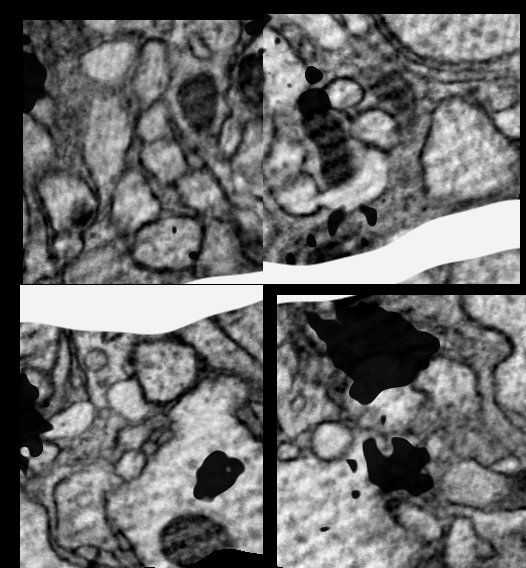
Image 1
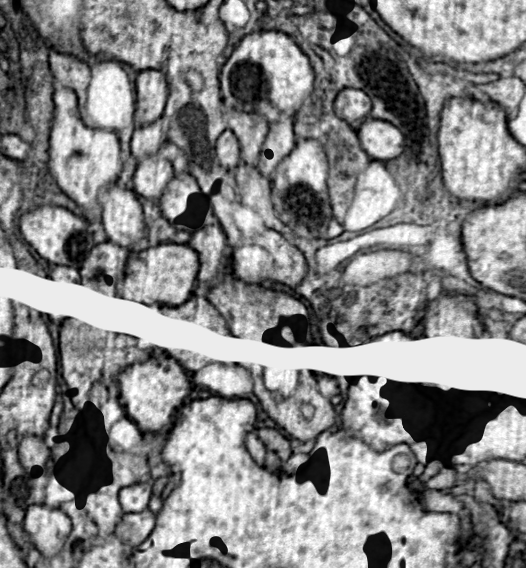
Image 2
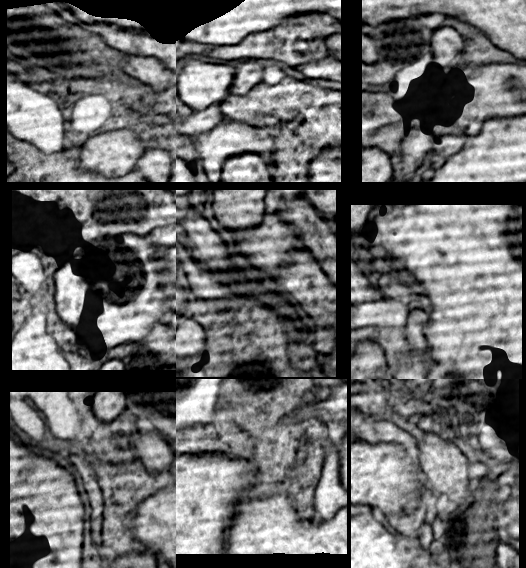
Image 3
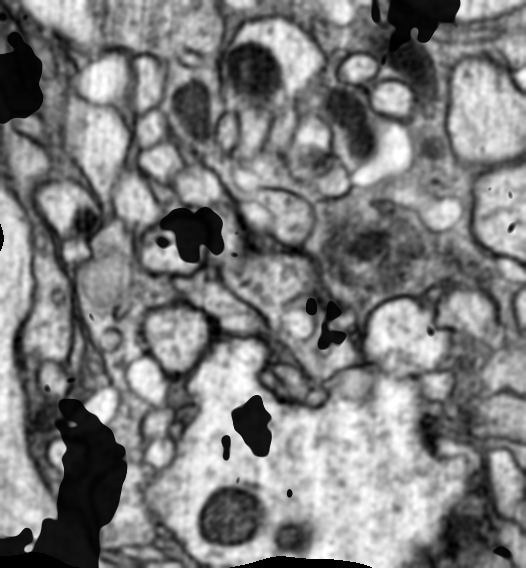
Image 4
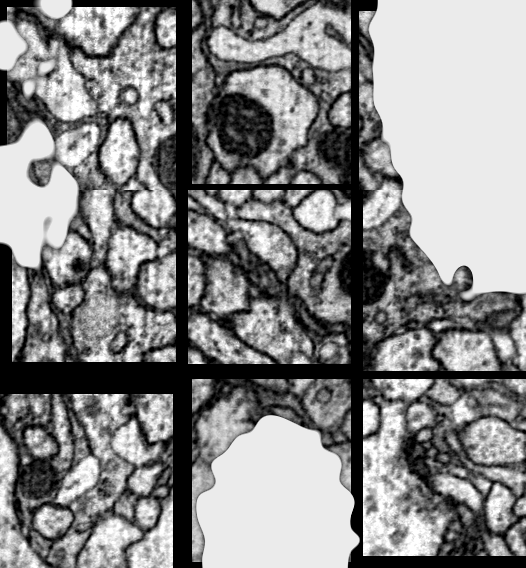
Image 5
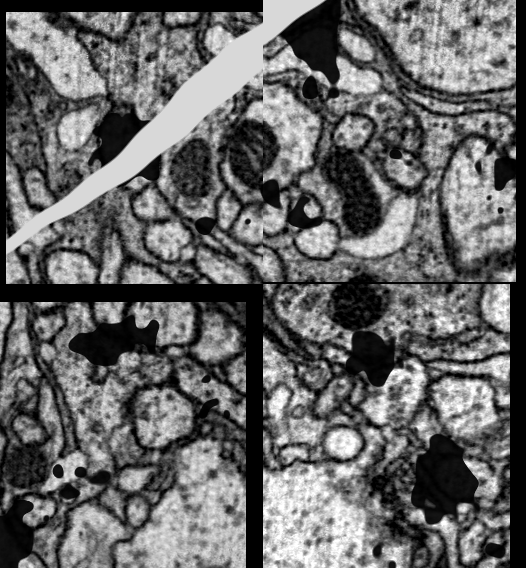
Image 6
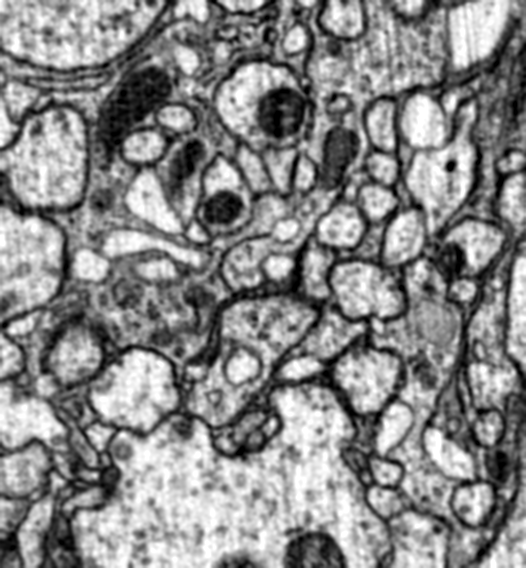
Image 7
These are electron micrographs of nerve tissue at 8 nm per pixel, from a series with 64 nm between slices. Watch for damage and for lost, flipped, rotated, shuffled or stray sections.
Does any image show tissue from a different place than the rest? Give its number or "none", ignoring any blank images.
none

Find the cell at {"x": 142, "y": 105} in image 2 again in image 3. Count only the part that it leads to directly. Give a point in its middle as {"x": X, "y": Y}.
{"x": 114, "y": 152}

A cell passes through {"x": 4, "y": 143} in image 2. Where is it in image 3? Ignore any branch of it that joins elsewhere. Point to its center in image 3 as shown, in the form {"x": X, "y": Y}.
{"x": 151, "y": 70}

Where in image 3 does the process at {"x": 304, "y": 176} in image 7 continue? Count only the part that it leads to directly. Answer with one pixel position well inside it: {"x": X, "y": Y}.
{"x": 170, "y": 235}

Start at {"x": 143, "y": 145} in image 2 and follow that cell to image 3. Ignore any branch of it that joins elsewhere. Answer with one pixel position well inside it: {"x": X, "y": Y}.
{"x": 157, "y": 165}

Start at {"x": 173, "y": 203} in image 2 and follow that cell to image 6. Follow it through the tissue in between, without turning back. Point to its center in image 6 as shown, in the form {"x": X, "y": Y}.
{"x": 222, "y": 271}

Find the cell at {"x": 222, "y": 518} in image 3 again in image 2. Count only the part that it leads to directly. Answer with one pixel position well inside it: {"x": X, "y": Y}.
{"x": 478, "y": 156}

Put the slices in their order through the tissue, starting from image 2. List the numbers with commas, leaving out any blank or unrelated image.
2, 7, 4, 1, 5, 6, 3

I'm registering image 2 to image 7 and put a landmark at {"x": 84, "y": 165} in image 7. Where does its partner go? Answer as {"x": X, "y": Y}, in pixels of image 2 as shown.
{"x": 442, "y": 162}

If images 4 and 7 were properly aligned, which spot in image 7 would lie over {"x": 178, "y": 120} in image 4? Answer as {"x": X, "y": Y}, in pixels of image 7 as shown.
{"x": 356, "y": 164}

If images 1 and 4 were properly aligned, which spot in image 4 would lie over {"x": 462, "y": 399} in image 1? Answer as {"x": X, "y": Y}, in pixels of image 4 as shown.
{"x": 486, "y": 331}

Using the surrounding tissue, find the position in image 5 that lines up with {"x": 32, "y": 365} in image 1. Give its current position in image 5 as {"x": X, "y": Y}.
{"x": 31, "y": 427}

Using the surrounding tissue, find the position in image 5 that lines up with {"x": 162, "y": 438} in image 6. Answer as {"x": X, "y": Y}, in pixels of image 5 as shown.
{"x": 167, "y": 432}

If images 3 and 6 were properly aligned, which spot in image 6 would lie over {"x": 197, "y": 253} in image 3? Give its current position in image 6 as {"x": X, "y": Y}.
{"x": 242, "y": 269}

